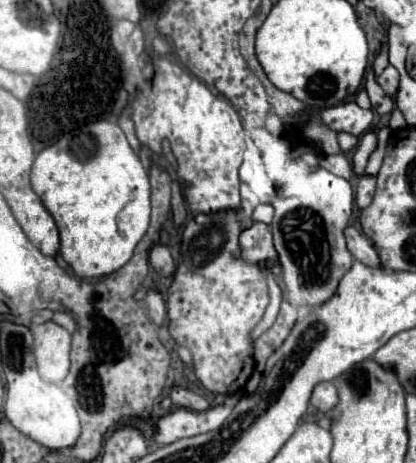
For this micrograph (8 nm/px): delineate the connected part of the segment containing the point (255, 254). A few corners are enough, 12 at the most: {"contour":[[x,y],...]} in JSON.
{"contour":[[267,224],[241,232],[241,256],[251,264],[273,260],[281,284],[277,252]]}

